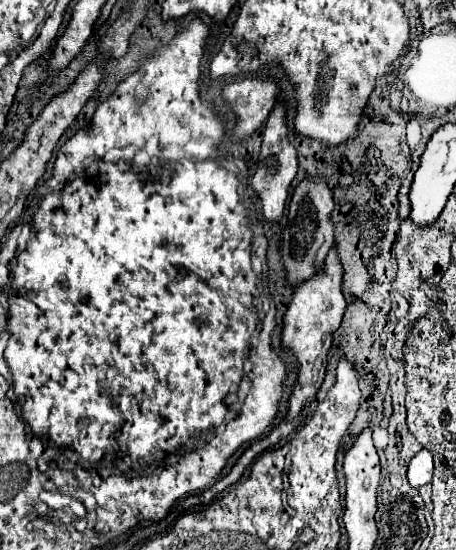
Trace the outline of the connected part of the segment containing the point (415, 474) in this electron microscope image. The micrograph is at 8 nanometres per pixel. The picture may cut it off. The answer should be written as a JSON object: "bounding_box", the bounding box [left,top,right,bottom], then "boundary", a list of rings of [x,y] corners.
{"bounding_box":[407,450,433,488],"boundary":[[[419,450],[407,464],[407,480],[413,488],[419,488],[431,482],[431,474],[433,474],[433,458],[429,450]]]}

